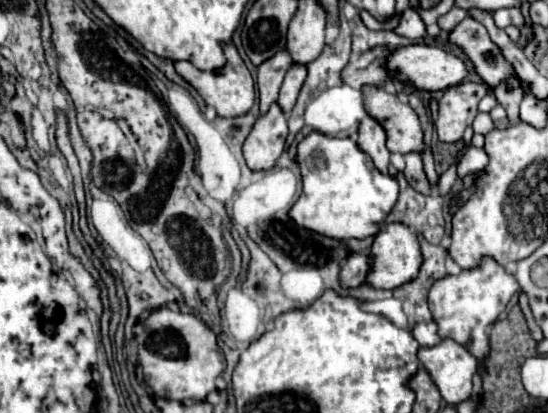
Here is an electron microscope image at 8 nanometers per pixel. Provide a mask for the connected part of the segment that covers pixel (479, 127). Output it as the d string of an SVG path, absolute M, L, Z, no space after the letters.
M476 115L476 119L474 119L474 133L482 133L482 135L486 135L488 131L492 131L494 129L494 125L492 125L492 119L490 119L490 115Z

